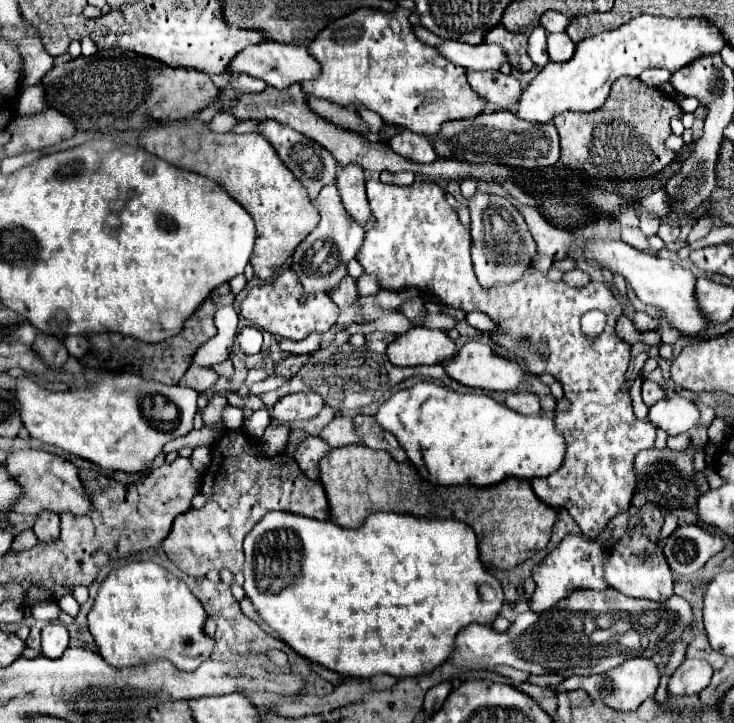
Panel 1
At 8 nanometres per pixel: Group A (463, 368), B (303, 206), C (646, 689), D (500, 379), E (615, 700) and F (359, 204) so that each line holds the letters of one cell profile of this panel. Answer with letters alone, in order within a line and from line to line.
A D
B
C E
F

